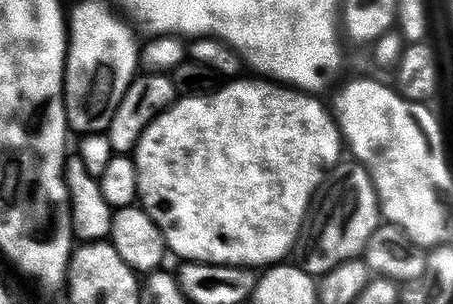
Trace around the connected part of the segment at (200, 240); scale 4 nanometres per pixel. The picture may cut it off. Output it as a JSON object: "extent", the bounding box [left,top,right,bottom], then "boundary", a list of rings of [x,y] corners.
{"extent":[132,79,344,267],"boundary":[[[234,79],[223,84],[209,97],[183,97],[175,101],[174,106],[156,123],[152,123],[144,131],[137,149],[132,156],[138,172],[138,201],[146,214],[160,227],[166,240],[166,248],[183,262],[198,261],[202,265],[237,265],[239,267],[273,267],[285,262],[286,257],[295,252],[298,236],[302,233],[302,225],[306,221],[306,212],[312,208],[316,194],[321,190],[328,174],[343,160],[344,138],[338,122],[331,110],[321,105],[317,96],[291,89],[269,79],[253,79],[242,81]]]}

